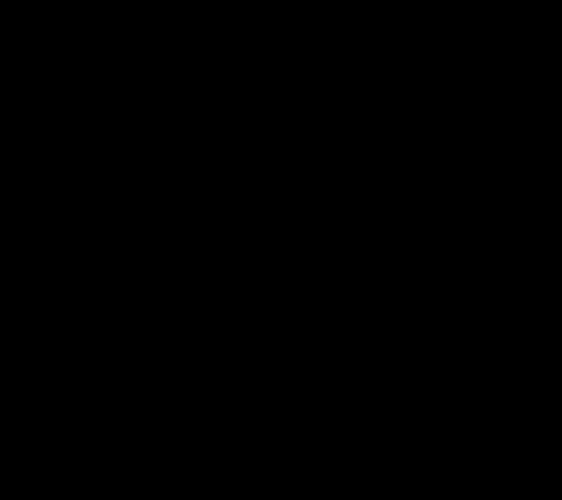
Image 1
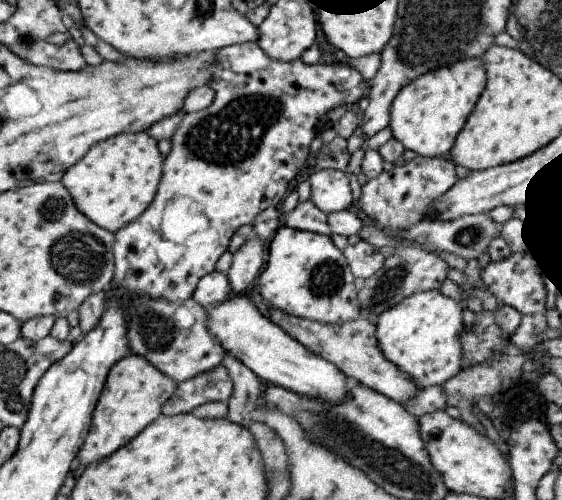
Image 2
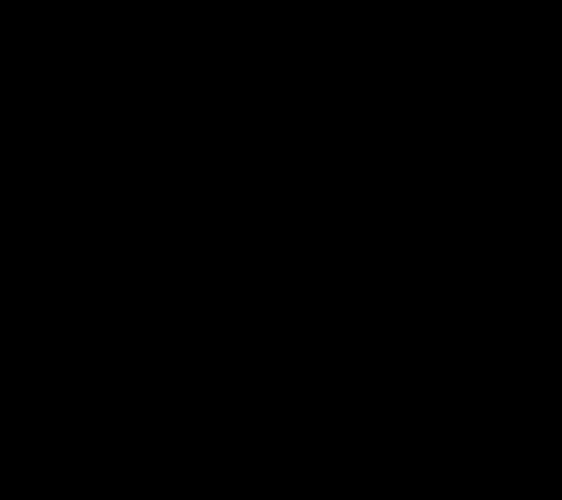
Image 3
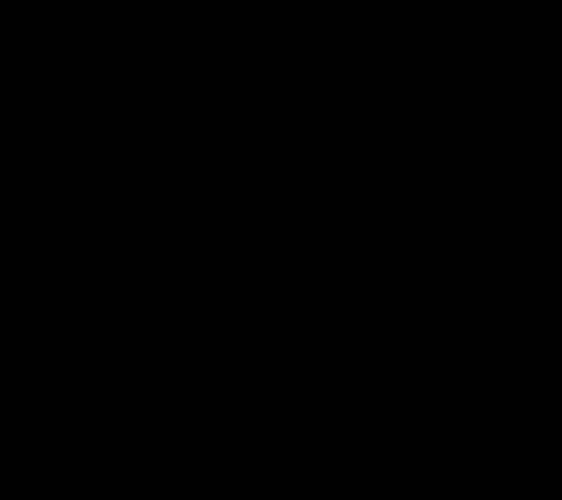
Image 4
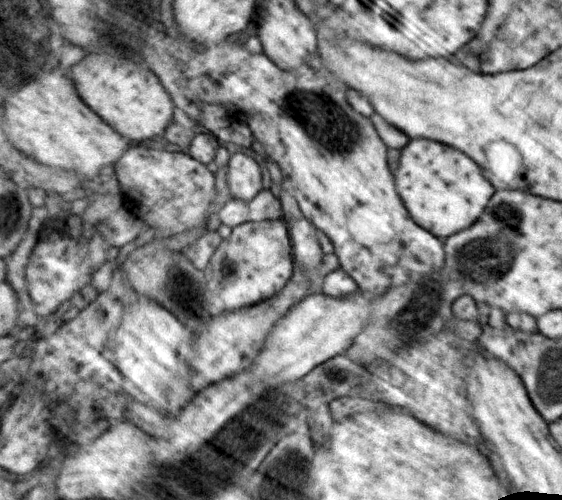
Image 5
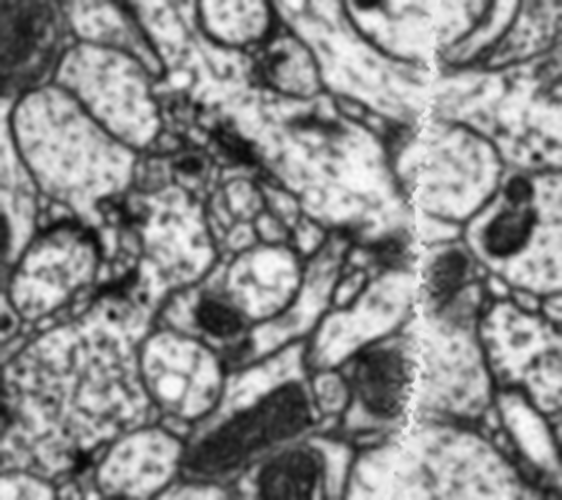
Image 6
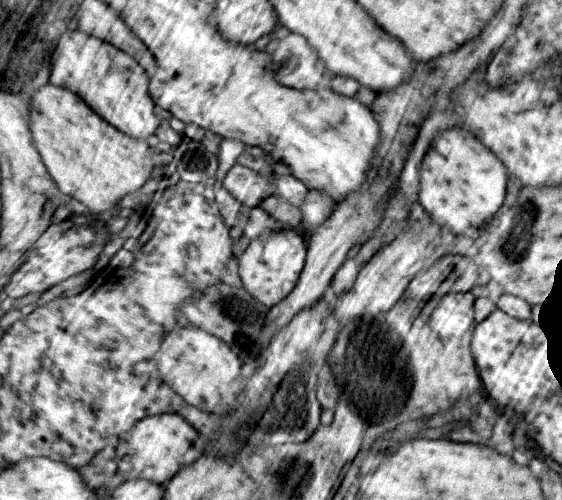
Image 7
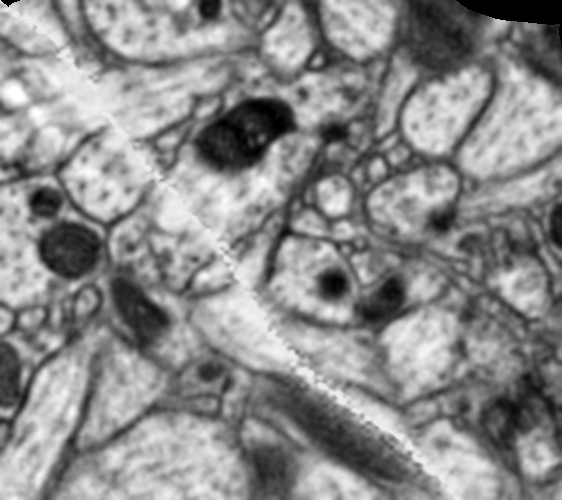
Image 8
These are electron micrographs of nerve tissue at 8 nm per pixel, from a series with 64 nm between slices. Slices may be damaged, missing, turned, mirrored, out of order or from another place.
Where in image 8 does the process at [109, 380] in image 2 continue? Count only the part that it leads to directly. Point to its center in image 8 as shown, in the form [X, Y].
[124, 382]

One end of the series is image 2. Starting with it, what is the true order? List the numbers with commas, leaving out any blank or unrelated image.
2, 8, 5, 6, 7

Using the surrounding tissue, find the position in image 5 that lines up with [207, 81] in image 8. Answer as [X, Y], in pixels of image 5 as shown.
[364, 75]

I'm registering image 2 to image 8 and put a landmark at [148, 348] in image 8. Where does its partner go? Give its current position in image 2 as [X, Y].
[154, 355]

